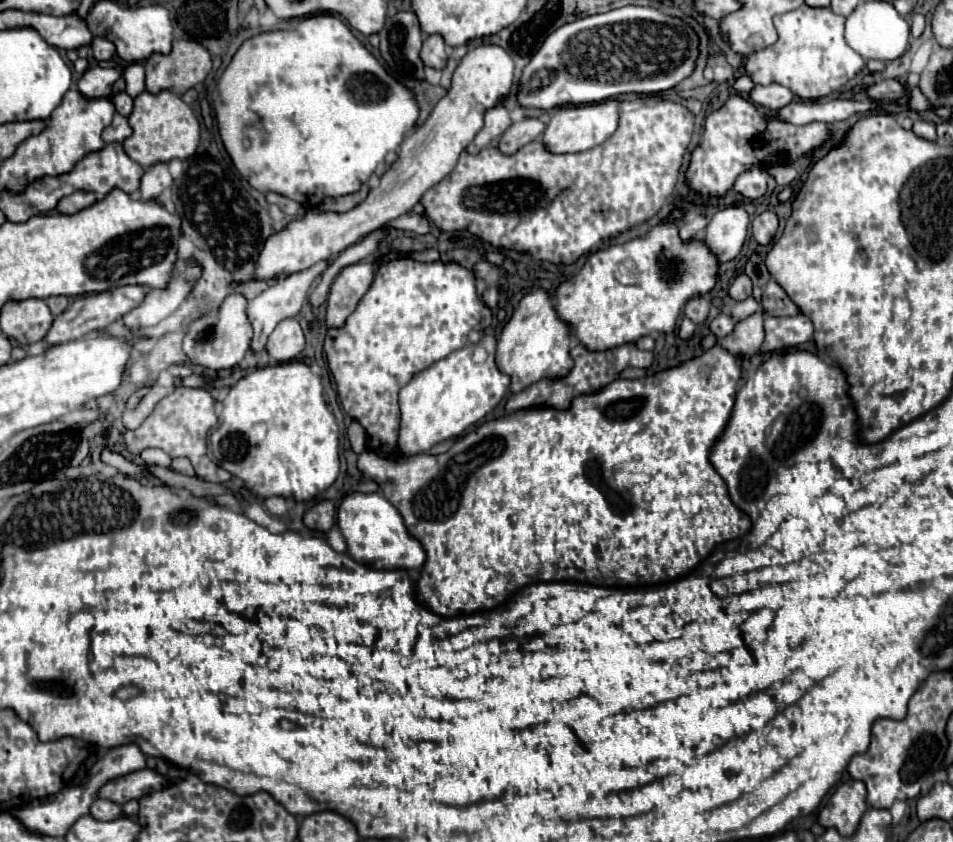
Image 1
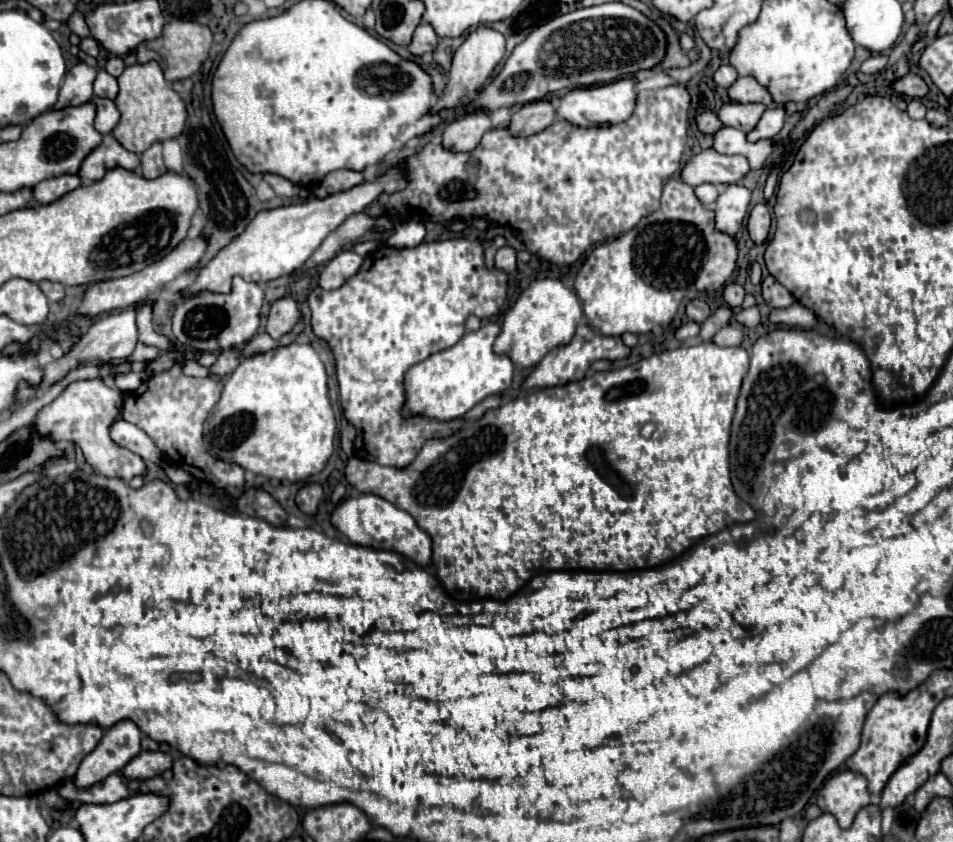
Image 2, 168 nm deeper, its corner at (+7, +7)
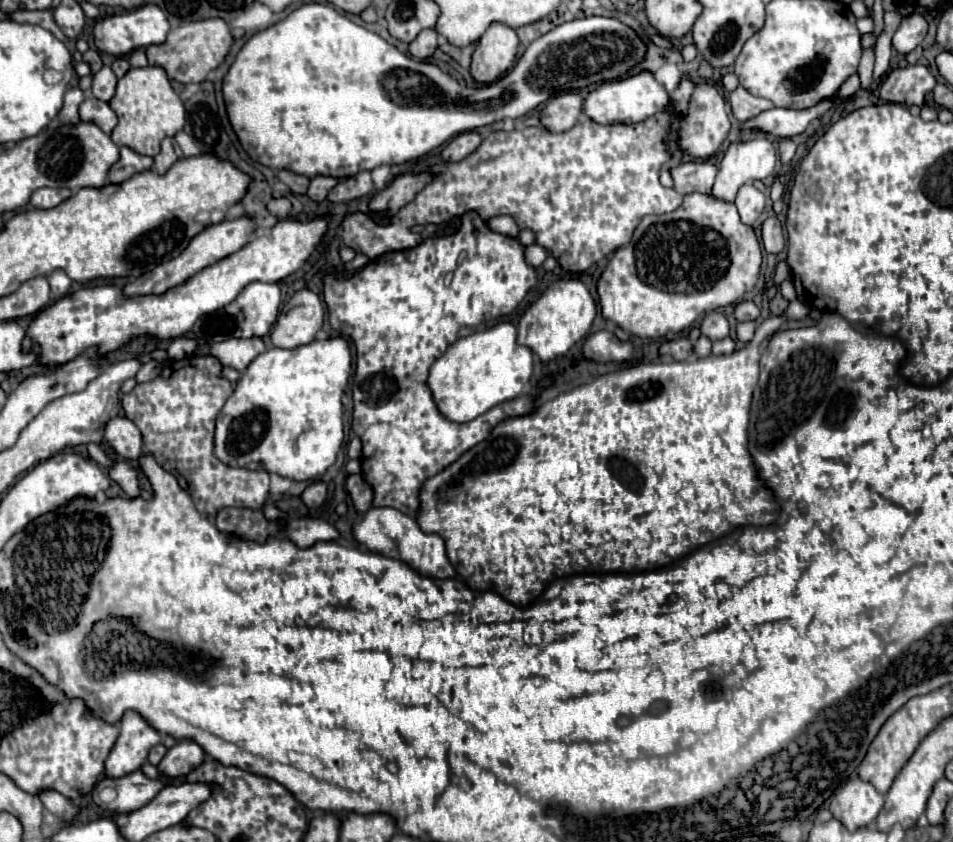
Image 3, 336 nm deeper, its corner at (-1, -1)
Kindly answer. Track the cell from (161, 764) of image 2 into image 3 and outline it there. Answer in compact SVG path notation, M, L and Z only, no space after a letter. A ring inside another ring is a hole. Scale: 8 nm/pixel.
M180 740L166 752L162 762L158 764L158 770L168 778L178 778L190 774L204 760L206 752L194 740Z

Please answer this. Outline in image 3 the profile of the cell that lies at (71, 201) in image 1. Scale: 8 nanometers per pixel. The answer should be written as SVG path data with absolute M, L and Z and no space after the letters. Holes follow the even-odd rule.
M38 188L30 196L30 204L34 208L54 208L70 196L72 192L68 188Z

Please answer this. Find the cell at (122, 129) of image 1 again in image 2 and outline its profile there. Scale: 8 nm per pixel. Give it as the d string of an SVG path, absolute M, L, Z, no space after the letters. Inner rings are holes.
M94 98L92 102L98 106L98 114L96 114L94 128L98 132L102 132L102 134L110 134L114 130L114 126L118 124L118 120L120 120L118 108L108 98Z

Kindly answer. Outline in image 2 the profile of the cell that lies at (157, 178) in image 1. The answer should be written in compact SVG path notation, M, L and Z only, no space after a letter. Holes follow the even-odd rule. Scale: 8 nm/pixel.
M158 142L152 144L152 146L140 156L140 160L142 160L142 166L140 166L142 178L146 178L146 180L158 178L158 176L162 176L162 174L166 172L164 162L162 162L162 144L158 144Z

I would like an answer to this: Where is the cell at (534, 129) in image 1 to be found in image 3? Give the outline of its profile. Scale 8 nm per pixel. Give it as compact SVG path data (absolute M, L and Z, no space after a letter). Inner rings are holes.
M562 94L552 98L542 110L542 126L550 132L570 130L584 110L584 98L580 94Z

